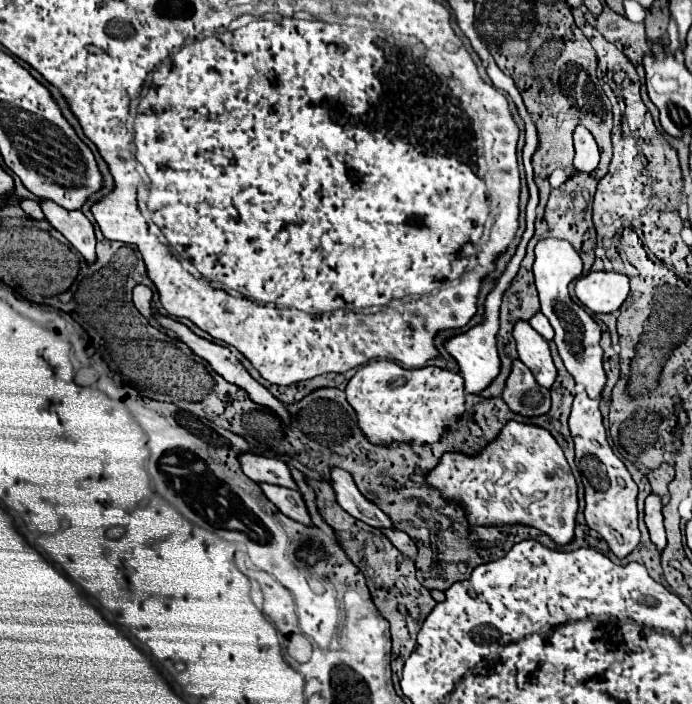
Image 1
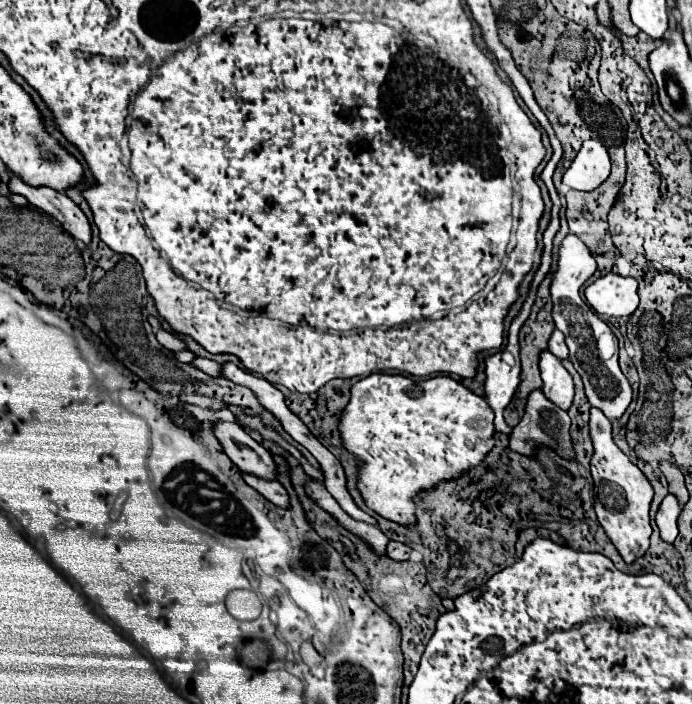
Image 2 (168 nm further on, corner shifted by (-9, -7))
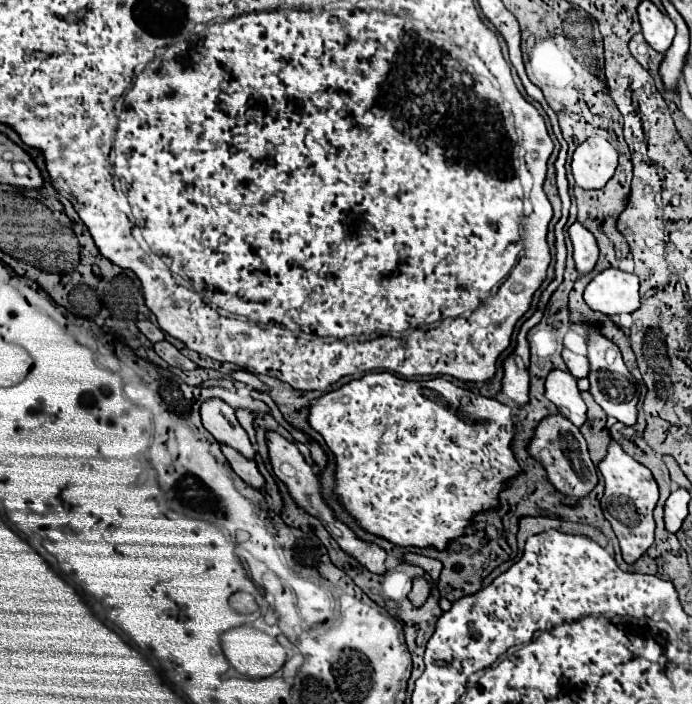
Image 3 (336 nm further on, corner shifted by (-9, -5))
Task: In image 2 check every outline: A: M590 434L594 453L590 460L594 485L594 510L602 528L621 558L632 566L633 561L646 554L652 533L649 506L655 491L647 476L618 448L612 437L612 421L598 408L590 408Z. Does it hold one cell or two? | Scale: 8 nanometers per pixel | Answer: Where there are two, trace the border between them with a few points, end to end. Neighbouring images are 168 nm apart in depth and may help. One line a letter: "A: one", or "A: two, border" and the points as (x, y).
A: one

